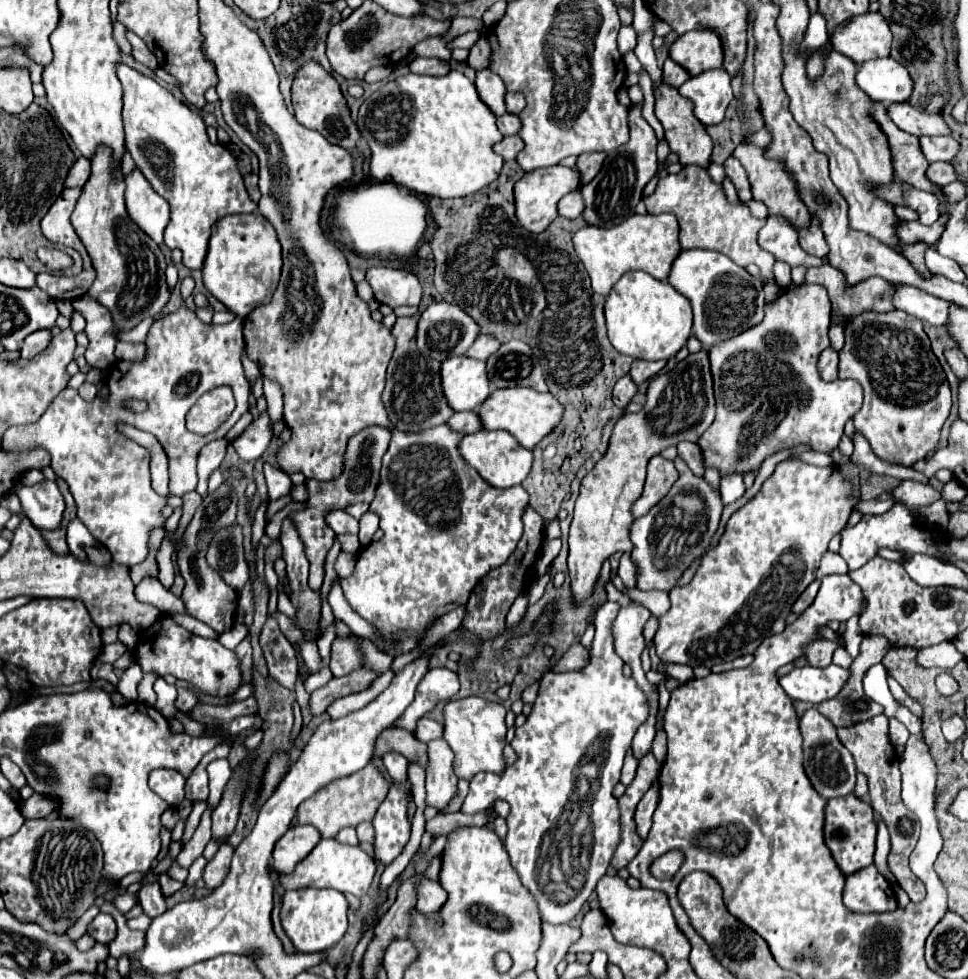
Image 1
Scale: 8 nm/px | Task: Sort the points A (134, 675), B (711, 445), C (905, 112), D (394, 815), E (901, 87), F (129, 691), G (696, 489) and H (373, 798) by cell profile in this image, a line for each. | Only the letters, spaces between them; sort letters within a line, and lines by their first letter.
A F
B
C
D
E
G
H

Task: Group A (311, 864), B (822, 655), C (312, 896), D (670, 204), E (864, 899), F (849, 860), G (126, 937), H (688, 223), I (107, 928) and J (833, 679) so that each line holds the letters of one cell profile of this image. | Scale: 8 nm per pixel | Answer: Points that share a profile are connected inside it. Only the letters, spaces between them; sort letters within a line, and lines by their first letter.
A
B
C
D H
E
F
G
I
J

